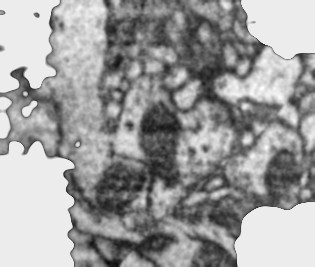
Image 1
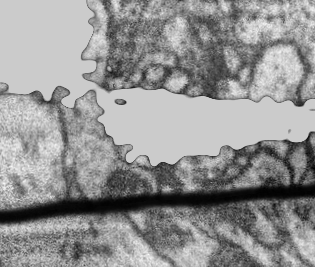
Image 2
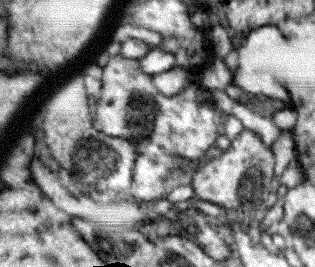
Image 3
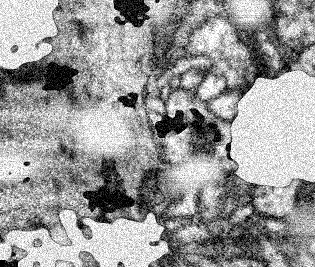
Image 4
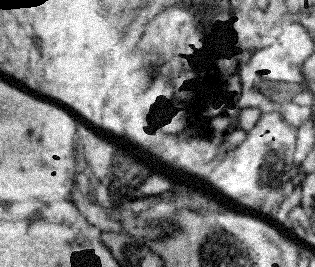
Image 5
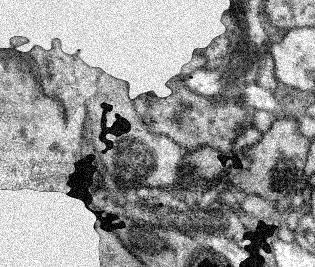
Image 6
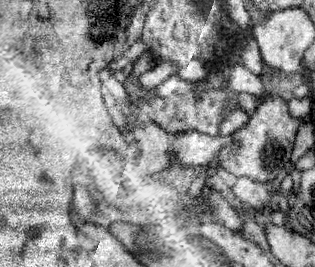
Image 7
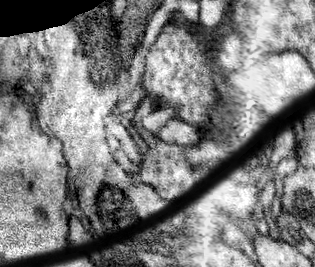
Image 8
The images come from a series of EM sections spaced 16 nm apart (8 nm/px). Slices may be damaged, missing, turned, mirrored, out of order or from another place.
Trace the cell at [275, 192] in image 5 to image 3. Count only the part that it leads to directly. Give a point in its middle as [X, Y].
[238, 181]

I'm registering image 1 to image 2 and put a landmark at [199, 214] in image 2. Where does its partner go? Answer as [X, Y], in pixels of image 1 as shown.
[183, 218]

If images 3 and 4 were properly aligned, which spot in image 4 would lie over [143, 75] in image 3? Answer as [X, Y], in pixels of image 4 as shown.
[201, 102]

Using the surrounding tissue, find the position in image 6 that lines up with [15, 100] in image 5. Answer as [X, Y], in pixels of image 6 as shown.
[9, 101]

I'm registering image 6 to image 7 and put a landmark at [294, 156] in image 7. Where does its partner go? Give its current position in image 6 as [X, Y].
[305, 175]

